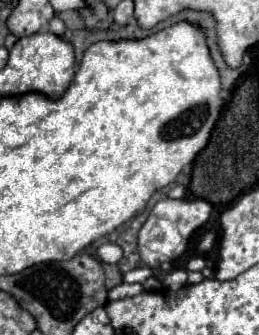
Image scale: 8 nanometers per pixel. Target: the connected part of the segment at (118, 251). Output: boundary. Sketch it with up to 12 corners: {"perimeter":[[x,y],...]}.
{"perimeter":[[116,243],[98,247],[98,257],[104,263],[118,263],[122,247]]}

